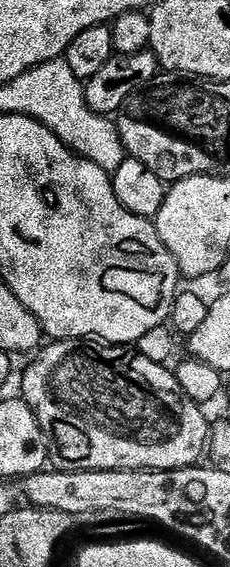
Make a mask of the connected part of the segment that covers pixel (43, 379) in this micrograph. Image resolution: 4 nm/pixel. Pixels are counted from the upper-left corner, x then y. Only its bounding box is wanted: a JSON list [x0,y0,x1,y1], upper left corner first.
[20,340,211,472]

